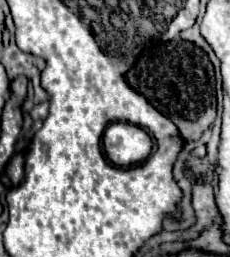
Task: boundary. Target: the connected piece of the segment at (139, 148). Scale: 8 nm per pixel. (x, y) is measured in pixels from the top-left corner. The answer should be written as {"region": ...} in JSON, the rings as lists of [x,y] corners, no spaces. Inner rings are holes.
{"region":[[[112,122],[104,130],[102,142],[108,160],[120,168],[142,164],[152,152],[150,134],[130,122]]]}

